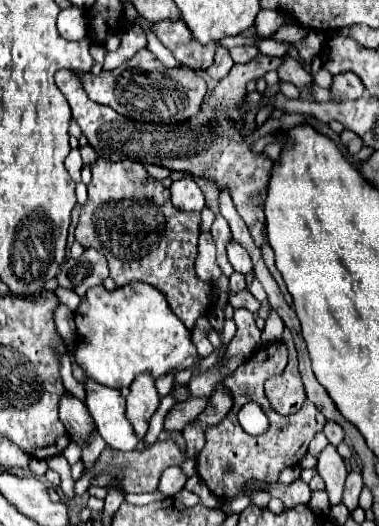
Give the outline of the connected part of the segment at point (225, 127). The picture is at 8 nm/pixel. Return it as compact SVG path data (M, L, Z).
M260 53L256 59L252 59L252 63L234 65L230 69L230 73L224 79L218 81L218 85L214 87L214 91L208 97L208 101L202 103L202 109L198 111L198 115L192 117L192 119L186 119L184 123L178 123L174 129L170 125L156 125L154 127L152 123L138 123L138 121L132 121L132 119L128 119L124 115L118 115L112 107L104 107L104 105L98 105L98 103L90 101L88 95L84 93L80 81L78 81L78 77L68 73L66 69L56 73L56 85L64 93L64 97L68 99L68 105L72 109L72 117L80 125L82 133L88 137L88 143L92 145L96 155L102 155L102 157L112 159L112 161L136 159L136 161L140 161L144 165L162 165L162 167L168 167L170 171L184 171L184 173L202 177L202 179L214 181L218 185L218 189L228 189L228 193L230 193L230 197L234 201L234 207L238 209L238 215L246 221L248 229L252 231L252 237L254 237L256 245L262 245L266 241L266 237L262 235L262 231L264 231L262 195L266 195L266 187L268 187L268 177L266 175L272 173L274 163L264 153L254 153L252 151L252 143L246 143L244 135L240 135L238 123L242 121L242 113L248 111L248 105L238 105L238 103L244 101L244 89L246 89L246 83L250 79L264 77L268 71L278 69L280 63L282 63L282 59L268 57L268 55Z

